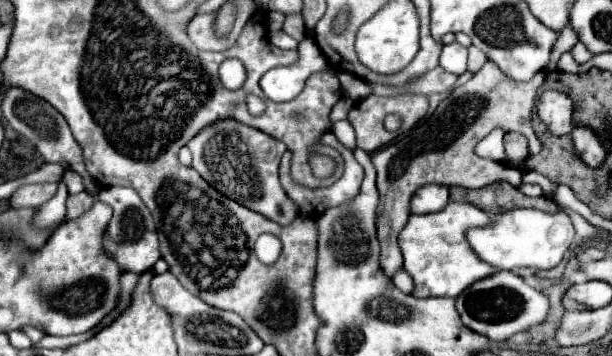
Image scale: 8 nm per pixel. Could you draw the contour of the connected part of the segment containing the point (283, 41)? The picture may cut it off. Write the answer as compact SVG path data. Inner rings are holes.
M283 30L281 32L271 32L269 42L273 42L281 50L295 50L299 46L299 42L295 38L291 38L289 34L285 34Z

